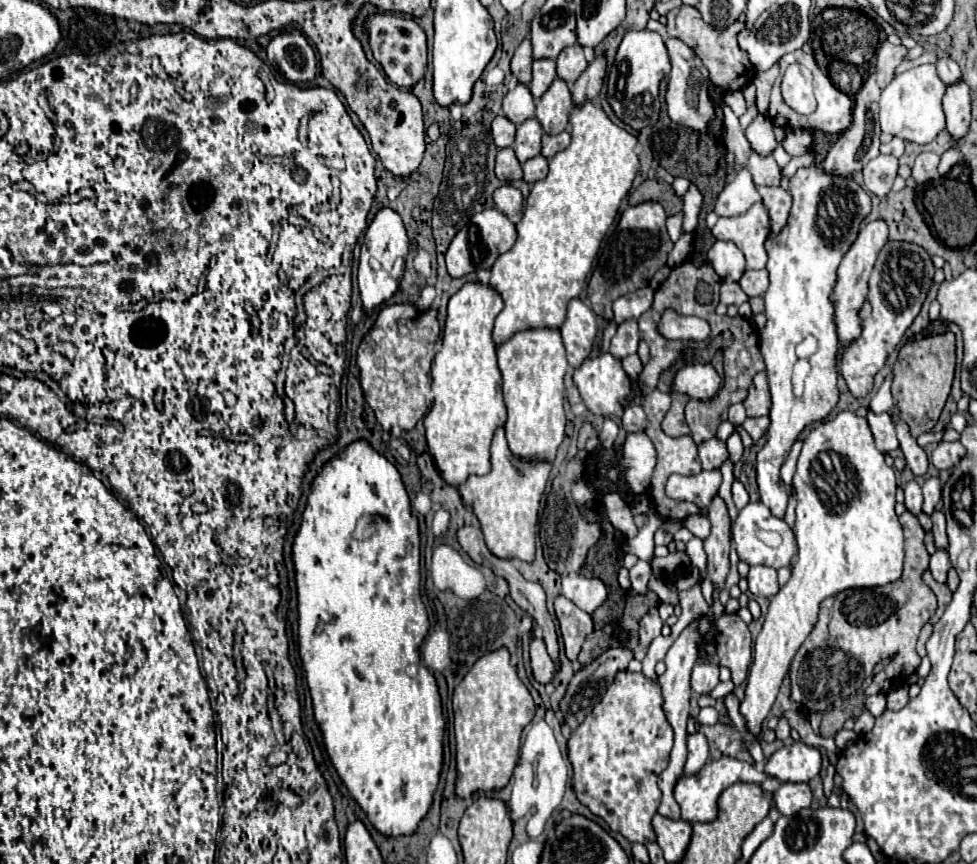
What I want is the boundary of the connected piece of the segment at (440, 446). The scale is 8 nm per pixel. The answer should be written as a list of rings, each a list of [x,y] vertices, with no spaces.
[[[466,282],[448,302],[446,324],[442,342],[436,350],[432,362],[432,410],[424,418],[426,440],[430,454],[442,472],[444,480],[452,486],[462,484],[470,474],[488,474],[490,470],[490,442],[494,436],[496,426],[506,422],[506,406],[502,400],[502,376],[496,364],[496,344],[492,340],[494,318],[502,310],[500,294],[482,282]]]

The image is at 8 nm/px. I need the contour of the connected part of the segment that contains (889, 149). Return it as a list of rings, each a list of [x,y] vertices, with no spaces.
[[[892,138],[892,142],[880,146],[880,154],[892,154],[892,156],[900,158],[904,154],[904,142],[900,138]]]

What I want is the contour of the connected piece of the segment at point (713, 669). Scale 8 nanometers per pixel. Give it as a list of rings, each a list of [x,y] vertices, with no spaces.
[[[698,662],[692,670],[690,688],[696,694],[708,694],[718,684],[718,666],[710,662]]]

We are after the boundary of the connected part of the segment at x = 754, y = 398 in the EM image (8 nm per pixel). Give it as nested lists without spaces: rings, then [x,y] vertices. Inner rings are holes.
[[[766,372],[754,376],[754,384],[750,386],[748,398],[744,400],[746,416],[768,416],[770,412],[770,392]]]

